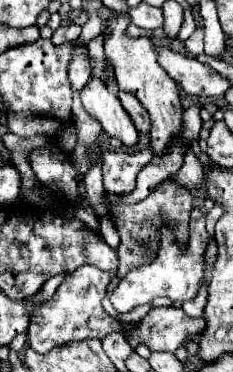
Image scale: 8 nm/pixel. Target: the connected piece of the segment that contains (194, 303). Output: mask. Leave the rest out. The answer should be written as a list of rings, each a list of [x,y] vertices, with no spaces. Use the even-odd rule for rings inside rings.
[[[202,287],[200,293],[198,293],[198,297],[186,301],[186,303],[182,305],[182,309],[184,309],[184,313],[186,313],[188,317],[202,317],[204,305],[206,305],[206,289]]]

